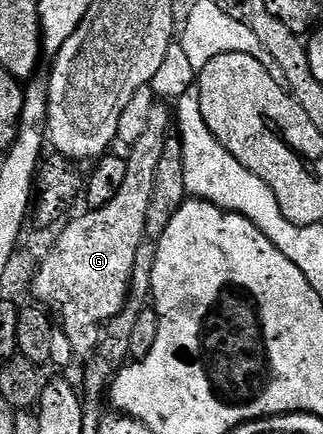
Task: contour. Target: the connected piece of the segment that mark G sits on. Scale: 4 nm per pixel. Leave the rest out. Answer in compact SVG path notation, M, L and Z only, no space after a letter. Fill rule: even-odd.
M156 101L149 112L149 125L145 133L126 152L127 172L121 190L109 205L96 211L88 210L84 219L72 218L67 228L59 235L59 240L51 247L51 252L43 259L43 264L35 271L35 280L31 283L31 291L38 302L52 316L59 315L61 329L69 337L72 352L76 356L91 355L100 350L105 338L105 328L113 322L127 306L131 293L133 265L137 261L137 253L145 245L147 239L147 218L149 217L149 201L153 201L153 185L157 178L157 165L165 153L165 141L173 135L173 111Z

